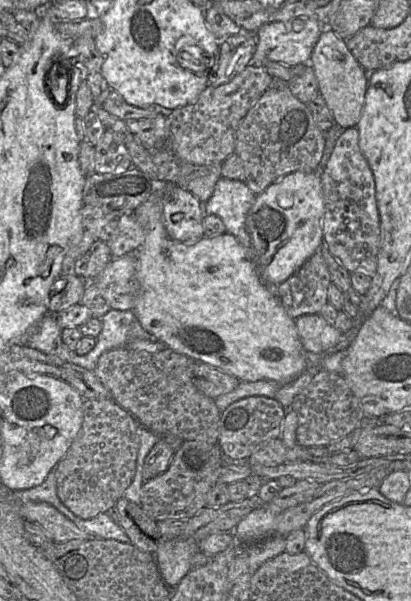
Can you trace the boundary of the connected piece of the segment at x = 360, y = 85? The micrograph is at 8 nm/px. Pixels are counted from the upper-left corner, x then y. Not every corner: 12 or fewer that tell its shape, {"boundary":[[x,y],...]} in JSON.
{"boundary":[[325,28],[309,66],[335,123],[356,127],[368,72]]}

